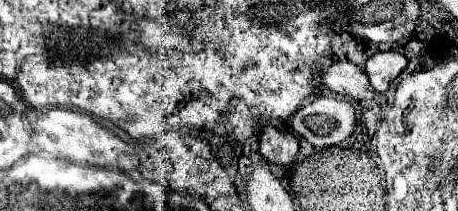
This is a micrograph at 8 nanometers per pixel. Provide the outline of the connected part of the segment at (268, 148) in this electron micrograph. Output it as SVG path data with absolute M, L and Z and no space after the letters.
M265 127L259 141L259 153L265 161L285 167L295 161L299 153L299 141L289 133L277 131L275 127Z

